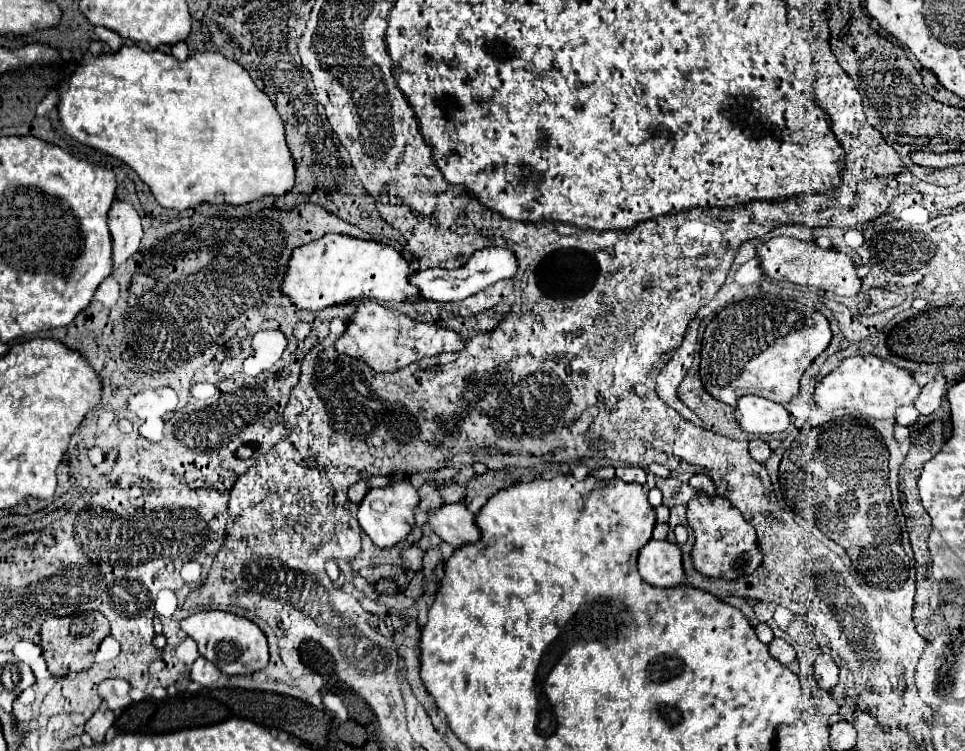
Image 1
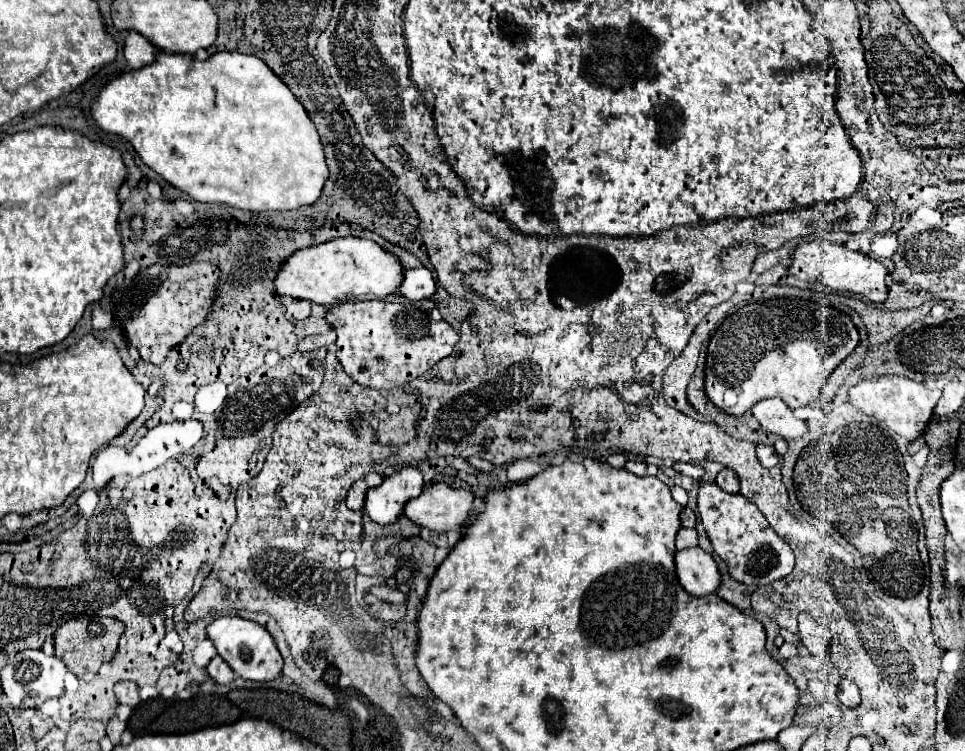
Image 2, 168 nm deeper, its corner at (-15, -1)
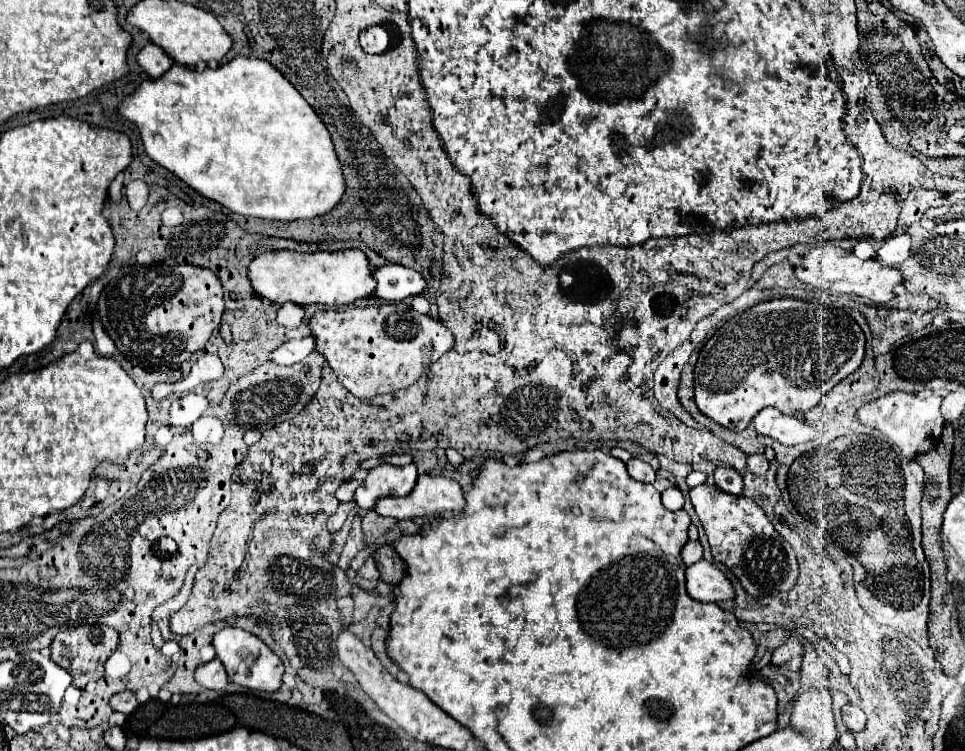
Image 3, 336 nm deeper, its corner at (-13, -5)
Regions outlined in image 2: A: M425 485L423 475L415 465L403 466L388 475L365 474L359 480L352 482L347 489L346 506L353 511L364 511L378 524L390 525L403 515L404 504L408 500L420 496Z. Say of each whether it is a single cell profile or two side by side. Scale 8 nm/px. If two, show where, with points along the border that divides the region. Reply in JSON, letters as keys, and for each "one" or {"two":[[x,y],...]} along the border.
{"A":{"two":[[384,475],[380,482],[364,495],[361,505],[362,510]]}}

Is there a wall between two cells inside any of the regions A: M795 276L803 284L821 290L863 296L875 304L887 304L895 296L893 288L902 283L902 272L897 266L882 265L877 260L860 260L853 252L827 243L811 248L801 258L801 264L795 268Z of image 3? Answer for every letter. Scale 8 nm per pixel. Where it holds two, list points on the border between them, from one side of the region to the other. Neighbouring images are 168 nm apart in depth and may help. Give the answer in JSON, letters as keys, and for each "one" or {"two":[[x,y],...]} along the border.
{"A":"one"}

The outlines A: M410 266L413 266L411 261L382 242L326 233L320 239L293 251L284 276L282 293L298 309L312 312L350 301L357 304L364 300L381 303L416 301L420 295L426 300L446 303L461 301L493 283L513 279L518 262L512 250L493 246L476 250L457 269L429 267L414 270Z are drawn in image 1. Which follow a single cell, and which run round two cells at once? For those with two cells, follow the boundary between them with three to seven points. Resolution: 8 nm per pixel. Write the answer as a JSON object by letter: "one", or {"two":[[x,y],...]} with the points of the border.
{"A":{"two":[[414,270],[410,275],[410,281],[419,288],[421,294]]}}

